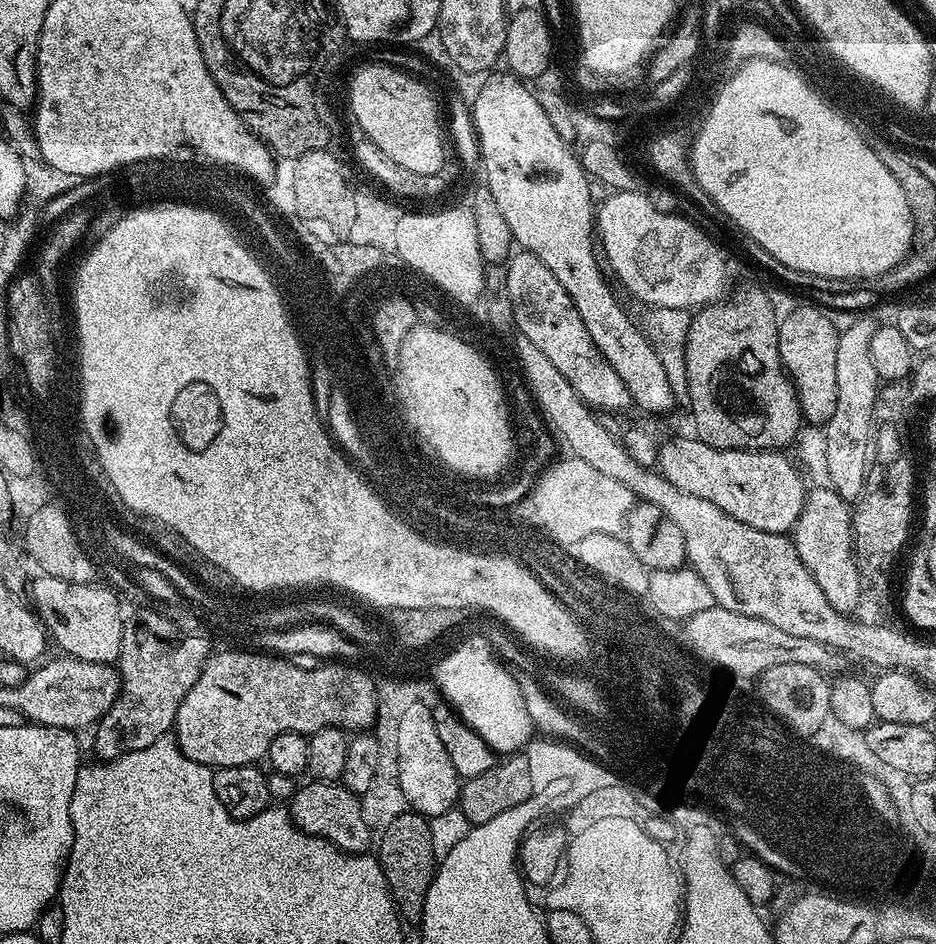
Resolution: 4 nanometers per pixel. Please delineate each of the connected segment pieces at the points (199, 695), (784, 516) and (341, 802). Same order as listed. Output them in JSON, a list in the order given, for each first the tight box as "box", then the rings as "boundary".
[{"box":[174,650,376,768],"boundary":[[[233,650],[212,655],[204,663],[198,682],[190,686],[190,694],[182,698],[174,725],[176,744],[190,758],[209,768],[242,766],[263,761],[270,750],[270,742],[278,734],[303,732],[311,734],[323,728],[343,728],[349,733],[368,730],[376,723],[376,687],[373,677],[363,667],[349,666],[344,662],[320,662],[317,668],[303,668],[291,664],[291,659],[273,663],[273,660],[248,656]]]},{"box":[656,436,806,534],"boundary":[[[676,436],[659,445],[656,458],[660,475],[666,477],[678,490],[714,502],[718,510],[770,534],[788,534],[793,531],[802,514],[806,487],[800,472],[780,450],[726,450],[715,448],[698,438]]]},{"box":[290,779,374,853],"boundary":[[[309,779],[307,783],[301,783],[297,787],[290,801],[290,815],[293,824],[312,836],[331,840],[343,852],[367,853],[373,847],[374,832],[368,827],[366,819],[362,816],[360,796],[351,792],[343,782],[335,780]]]}]

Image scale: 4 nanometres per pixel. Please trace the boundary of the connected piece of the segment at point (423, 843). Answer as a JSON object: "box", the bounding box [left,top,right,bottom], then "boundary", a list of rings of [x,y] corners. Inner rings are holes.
{"box":[376,810,435,923],"boundary":[[[411,810],[405,811],[383,830],[376,846],[376,857],[383,870],[393,903],[401,917],[408,923],[417,923],[424,912],[425,895],[435,876],[434,837],[427,817]]]}

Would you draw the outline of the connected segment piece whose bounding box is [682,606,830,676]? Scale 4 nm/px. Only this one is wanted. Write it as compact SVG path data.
M719 606L702 610L702 614L694 614L682 629L690 646L704 652L705 656L710 656L713 660L720 660L729 668L735 668L736 672L743 672L744 675L759 672L763 676L766 670L774 666L786 666L786 662L799 662L802 666L823 669L830 655L829 649L814 638L786 634L773 623Z

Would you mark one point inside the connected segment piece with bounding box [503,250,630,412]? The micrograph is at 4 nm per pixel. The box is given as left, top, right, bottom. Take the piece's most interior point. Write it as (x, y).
(543, 313)

